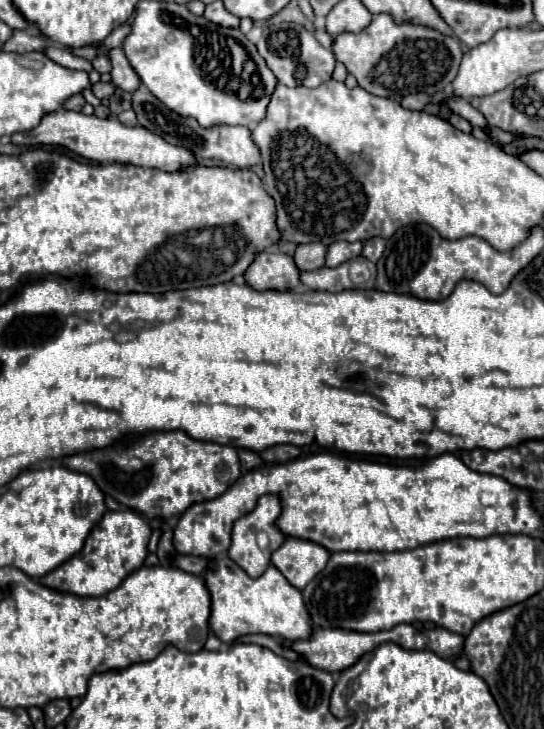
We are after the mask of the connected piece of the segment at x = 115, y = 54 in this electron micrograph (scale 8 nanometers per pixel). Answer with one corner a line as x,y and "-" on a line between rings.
112,48
106,56
108,56
110,62
112,62
112,72
110,72
110,74
112,74
112,82
114,82
118,88
126,90
126,92
134,92
134,90
140,86
140,78
138,78
138,74
132,70
132,66
128,64
122,48

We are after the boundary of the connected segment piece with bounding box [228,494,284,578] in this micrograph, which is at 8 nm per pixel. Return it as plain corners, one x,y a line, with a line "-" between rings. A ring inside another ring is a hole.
266,494
266,496
262,496
262,498
258,500
256,508
254,508
250,514
244,514
242,518
238,518
238,520
234,522
232,544
230,544
228,556
230,556
248,576
252,576
252,578
258,578
258,576
268,568
272,550
276,550
276,548
284,542
284,536
280,534
280,530
274,528
274,520
278,518
278,514
280,514
280,500
278,500
278,496
-
258,532
266,532
266,536
268,536
268,540
270,540
266,550
262,550
262,548
258,546
258,542
256,542
256,534
258,534

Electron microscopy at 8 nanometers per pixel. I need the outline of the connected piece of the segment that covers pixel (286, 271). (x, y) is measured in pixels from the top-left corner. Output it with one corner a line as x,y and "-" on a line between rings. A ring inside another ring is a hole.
280,250
262,252
244,276
254,290
296,290
300,286
300,270
296,270
296,262

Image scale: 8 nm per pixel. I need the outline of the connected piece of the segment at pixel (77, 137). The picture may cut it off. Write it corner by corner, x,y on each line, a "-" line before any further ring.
56,110
42,116
42,122
28,130
28,132
16,132
12,134
12,144
18,146
38,146
38,144
50,144
50,146
64,146
74,154
80,154
88,160
96,160
100,164
108,162
124,162
124,164
136,164
136,166
148,166
148,168
160,168
160,170
180,170
188,164
194,164
194,156
180,146
168,144
164,138
152,134
150,130
142,126
124,126
116,118
96,118
86,116
82,112
72,110

